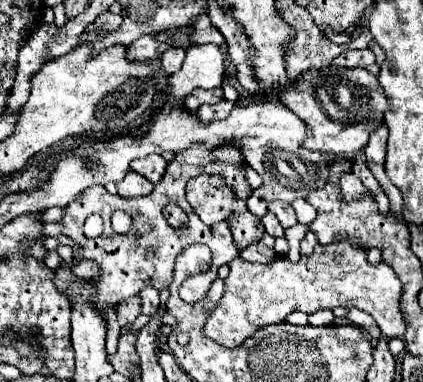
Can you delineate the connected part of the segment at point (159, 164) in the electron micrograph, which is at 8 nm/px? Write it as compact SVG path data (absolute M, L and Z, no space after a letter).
M148 155L144 159L132 161L130 169L136 171L136 173L140 173L140 175L144 175L150 183L158 183L162 179L164 171L166 171L166 165L168 163L160 155Z

